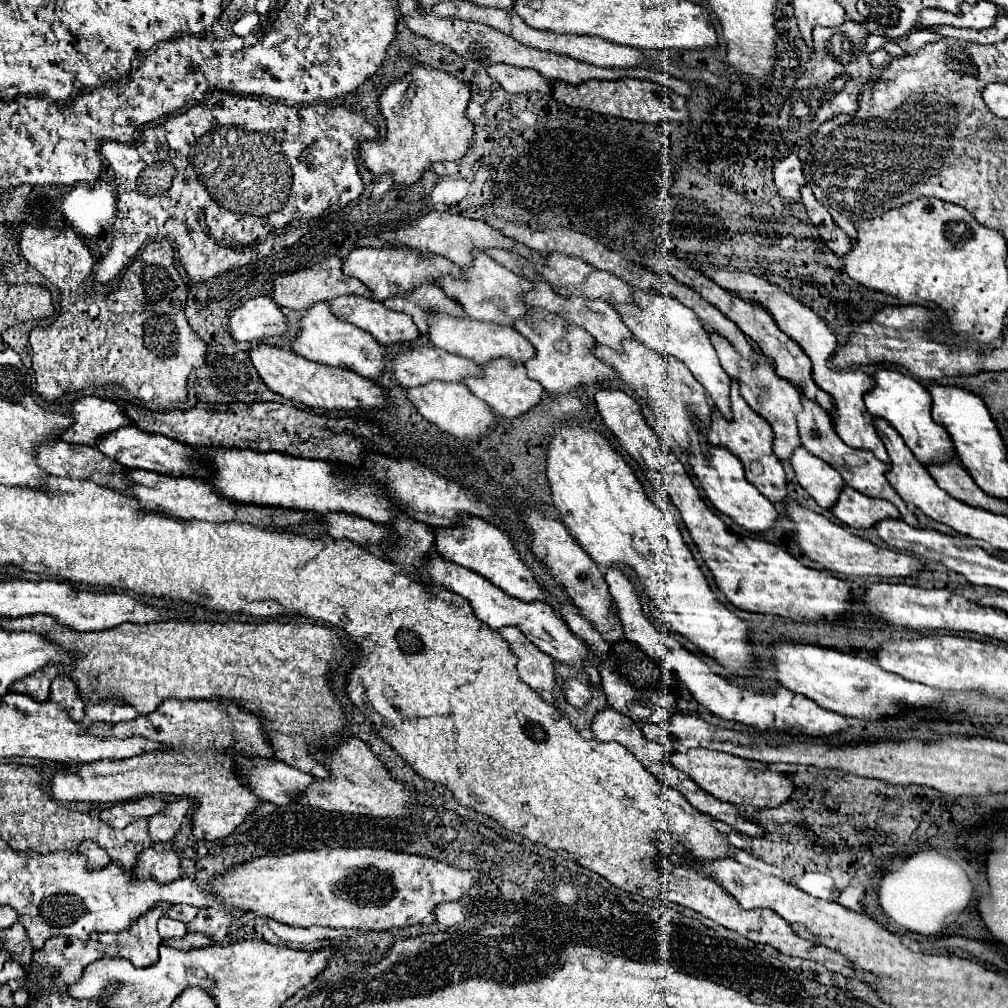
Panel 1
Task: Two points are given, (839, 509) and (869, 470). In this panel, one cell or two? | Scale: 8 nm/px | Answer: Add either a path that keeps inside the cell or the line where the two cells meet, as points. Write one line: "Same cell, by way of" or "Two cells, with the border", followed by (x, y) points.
Two cells, with the border (844, 484), (850, 485), (850, 488), (856, 489), (858, 492), (864, 493), (866, 496), (886, 499), (887, 501), (890, 501), (899, 510), (900, 518)

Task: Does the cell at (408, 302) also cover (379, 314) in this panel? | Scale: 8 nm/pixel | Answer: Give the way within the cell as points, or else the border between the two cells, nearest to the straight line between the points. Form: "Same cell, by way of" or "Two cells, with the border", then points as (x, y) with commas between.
Two cells, with the border (383, 302), (383, 305), (389, 309), (408, 313), (418, 327), (421, 337)

